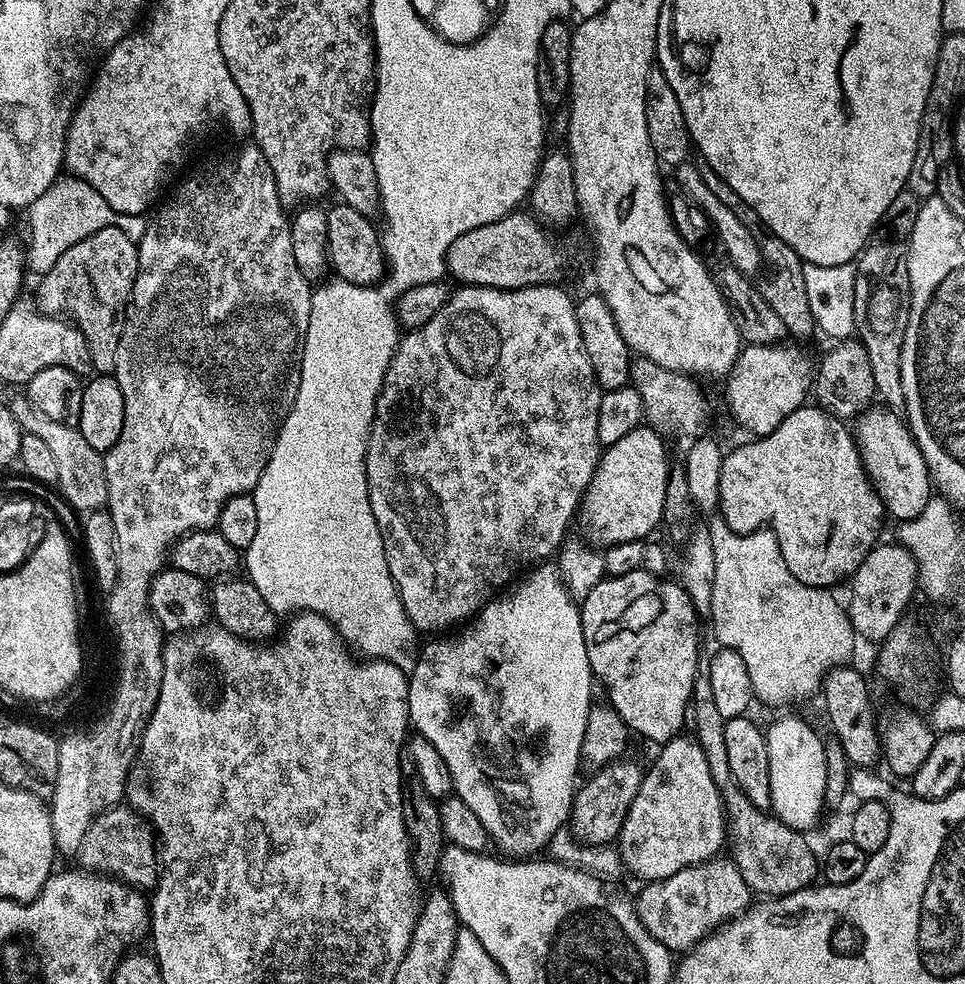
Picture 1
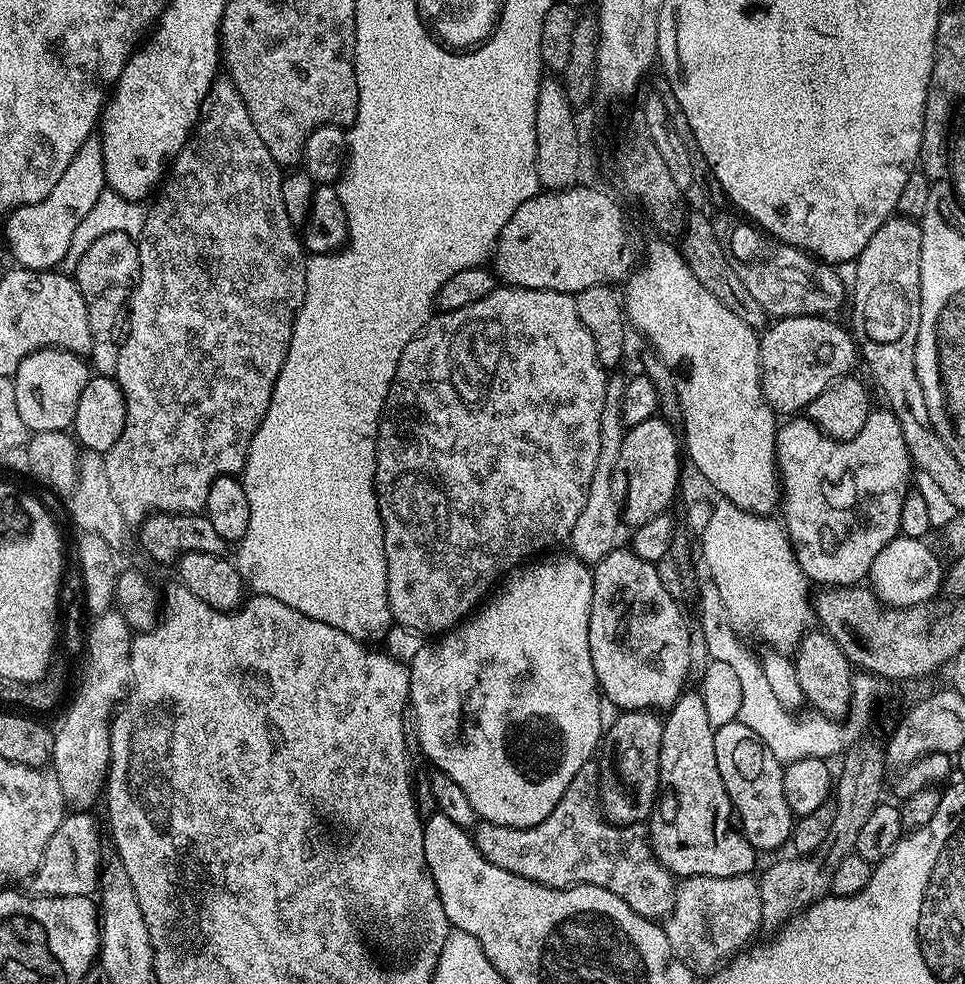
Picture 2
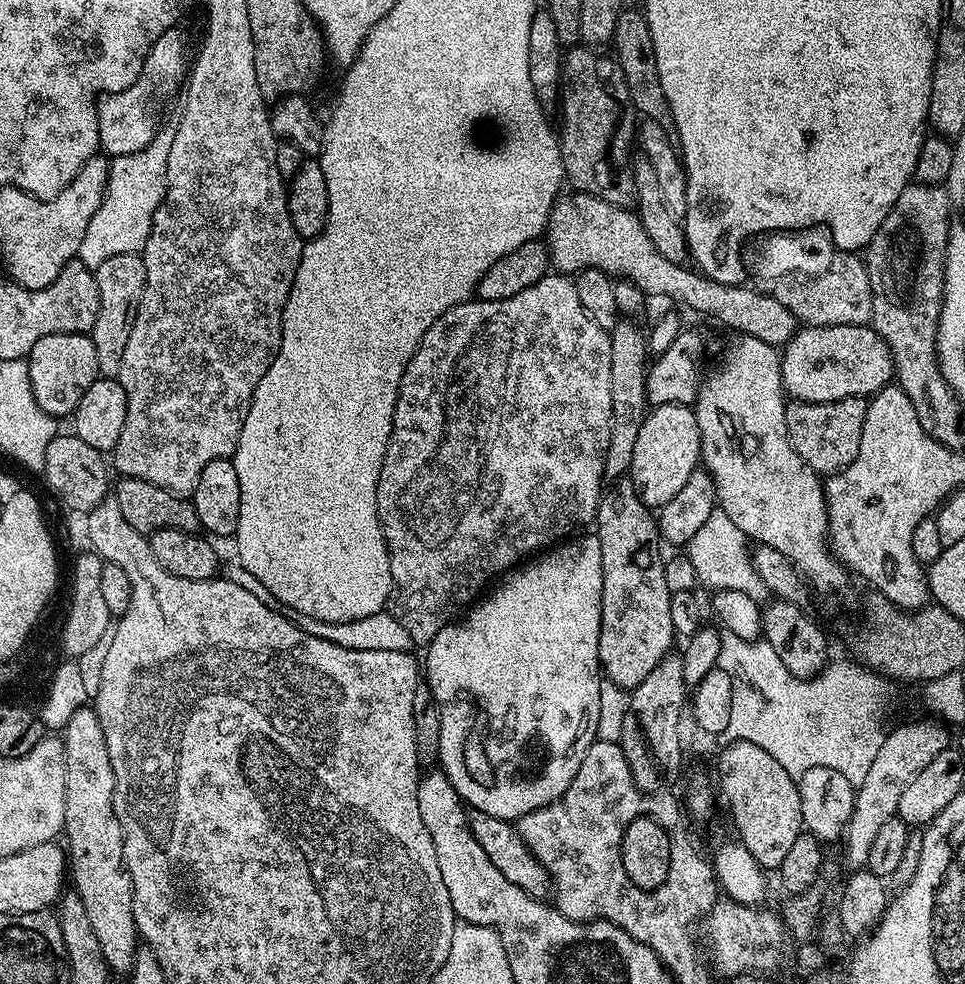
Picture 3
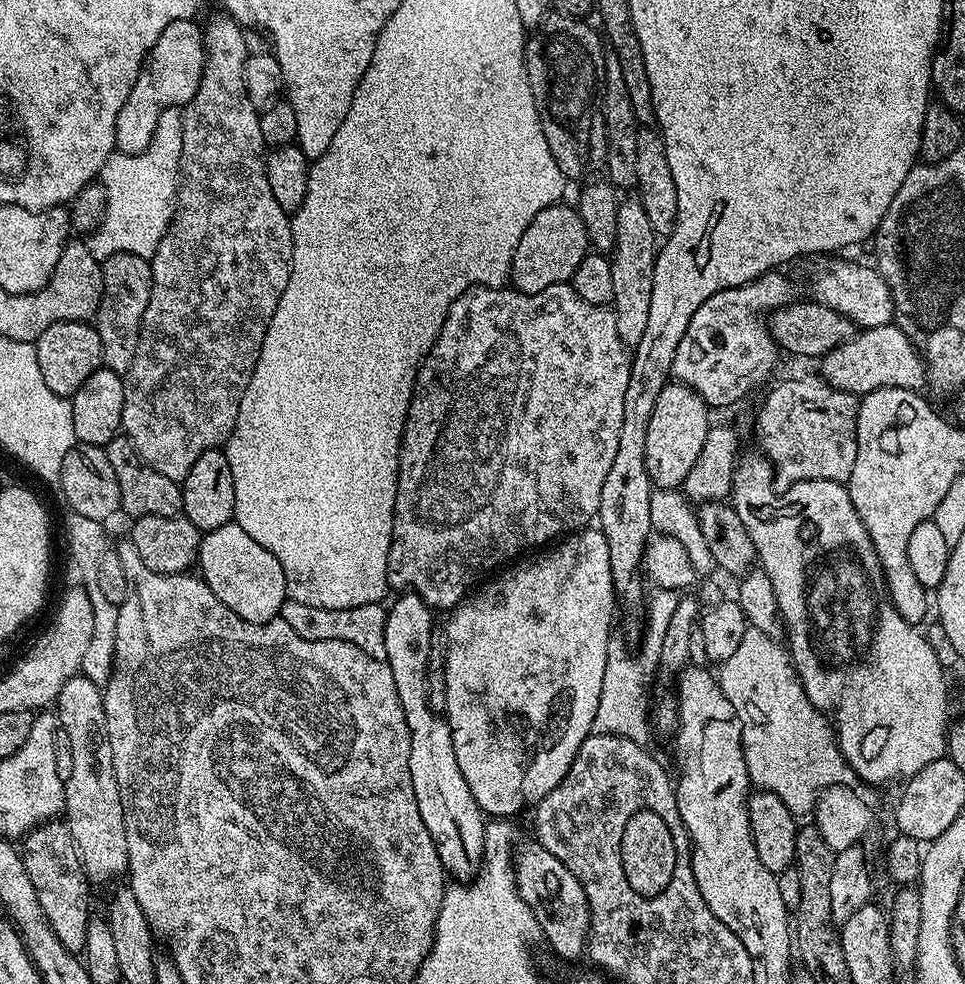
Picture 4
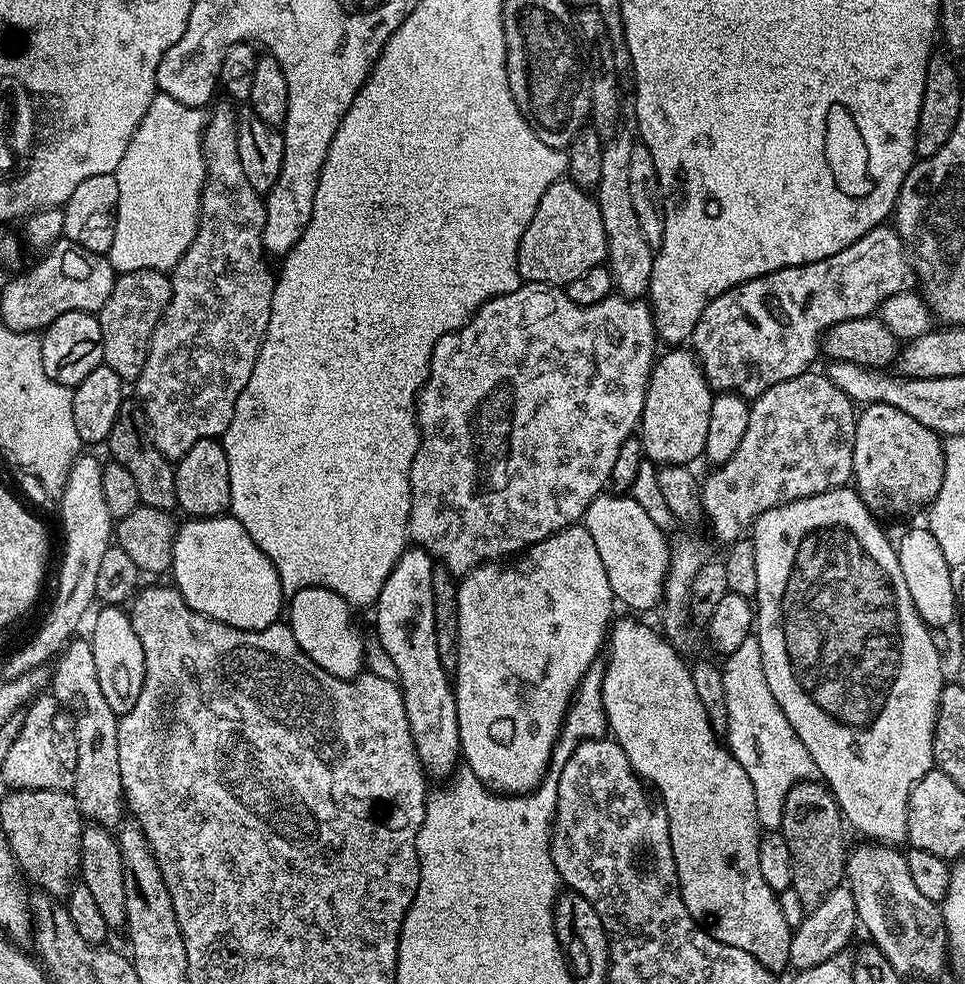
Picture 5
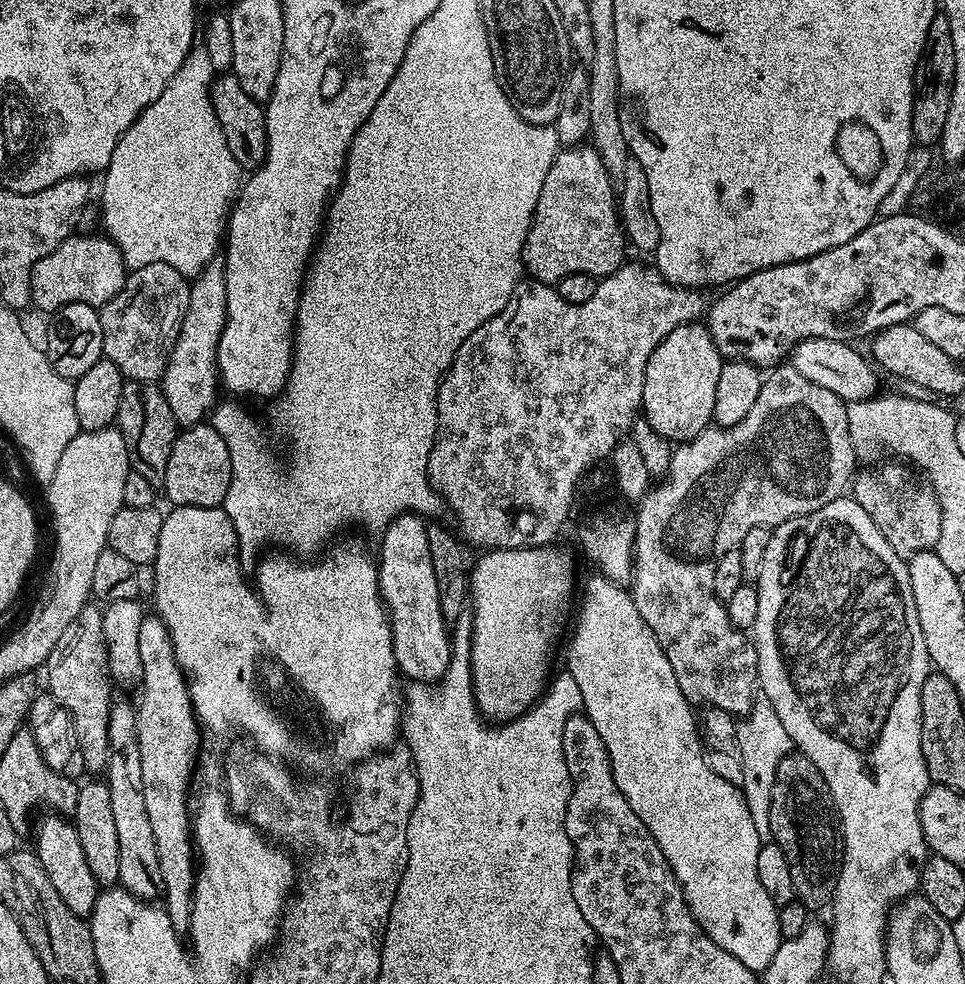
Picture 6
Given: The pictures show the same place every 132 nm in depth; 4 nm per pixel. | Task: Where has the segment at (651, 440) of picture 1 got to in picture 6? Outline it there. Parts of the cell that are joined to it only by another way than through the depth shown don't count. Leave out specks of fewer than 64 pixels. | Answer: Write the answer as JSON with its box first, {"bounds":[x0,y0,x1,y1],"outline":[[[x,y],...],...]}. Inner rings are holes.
{"bounds":[642,322,724,442],"outline":[[[693,322],[680,324],[650,354],[650,362],[646,362],[646,382],[642,386],[642,416],[662,434],[662,438],[673,442],[693,440],[702,434],[705,428],[712,424],[714,414],[714,393],[718,386],[718,374],[722,374],[724,357],[721,356],[718,346],[714,346],[714,338],[708,333],[703,323]]]}

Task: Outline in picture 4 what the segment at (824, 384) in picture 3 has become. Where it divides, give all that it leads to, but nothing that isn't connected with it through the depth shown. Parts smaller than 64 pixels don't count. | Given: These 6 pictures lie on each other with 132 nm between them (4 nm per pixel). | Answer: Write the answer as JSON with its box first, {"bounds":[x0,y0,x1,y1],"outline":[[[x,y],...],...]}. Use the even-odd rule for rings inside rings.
{"bounds":[818,322,926,398],"outline":[[[895,322],[857,331],[852,339],[827,352],[819,364],[818,372],[824,381],[838,390],[852,393],[857,398],[871,394],[875,388],[920,390],[926,384],[923,356],[913,346],[911,338],[902,334]]]}

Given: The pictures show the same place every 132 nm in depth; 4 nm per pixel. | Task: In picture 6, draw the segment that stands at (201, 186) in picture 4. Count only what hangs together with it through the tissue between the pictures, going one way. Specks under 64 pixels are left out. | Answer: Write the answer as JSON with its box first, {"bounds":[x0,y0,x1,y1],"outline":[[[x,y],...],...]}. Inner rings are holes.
{"bounds":[158,259,227,426],"outline":[[[215,259],[191,281],[186,314],[181,319],[175,341],[168,353],[168,365],[164,367],[164,375],[158,381],[177,425],[191,426],[201,423],[218,403],[216,347],[222,338],[227,317],[224,265],[219,259]]]}

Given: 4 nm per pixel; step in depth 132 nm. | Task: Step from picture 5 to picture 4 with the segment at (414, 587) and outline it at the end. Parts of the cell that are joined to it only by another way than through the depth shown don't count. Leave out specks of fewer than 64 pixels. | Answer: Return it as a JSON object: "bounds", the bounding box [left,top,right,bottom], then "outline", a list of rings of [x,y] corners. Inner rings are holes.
{"bounds":[384,590,486,882],"outline":[[[411,590],[397,596],[400,597],[388,608],[384,654],[394,674],[398,700],[402,702],[402,712],[406,714],[406,726],[410,730],[410,782],[414,782],[418,814],[422,814],[422,822],[426,822],[426,830],[430,830],[445,873],[453,881],[471,882],[484,862],[486,814],[478,802],[474,802],[474,794],[470,794],[470,786],[466,786],[466,778],[462,778],[462,770],[458,770],[454,738],[447,719],[432,710],[427,701],[427,655],[430,654],[434,612]]]}

